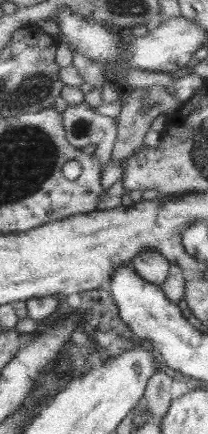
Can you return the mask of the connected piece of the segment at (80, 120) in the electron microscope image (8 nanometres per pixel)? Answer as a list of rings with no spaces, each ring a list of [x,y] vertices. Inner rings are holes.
[[[84,101],[72,107],[69,106],[62,114],[62,118],[65,136],[68,143],[78,149],[82,149],[83,147],[90,145],[96,146],[96,151],[93,155],[100,161],[102,170],[103,166],[111,160],[112,150],[117,138],[116,119],[109,118],[108,116],[101,116]]]

